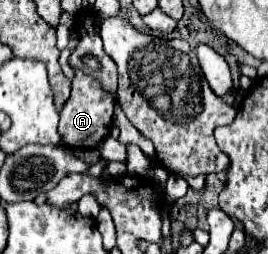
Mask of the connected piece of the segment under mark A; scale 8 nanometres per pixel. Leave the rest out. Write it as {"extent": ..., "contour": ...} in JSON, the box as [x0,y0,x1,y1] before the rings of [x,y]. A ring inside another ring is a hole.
{"extent":[58,69,114,149],"contour":[[[74,69],[72,79],[72,95],[66,101],[66,105],[60,111],[60,127],[58,133],[62,137],[62,143],[72,149],[96,149],[102,139],[108,137],[112,127],[112,115],[114,115],[114,97],[102,89],[100,81],[86,75],[82,69]]]}

